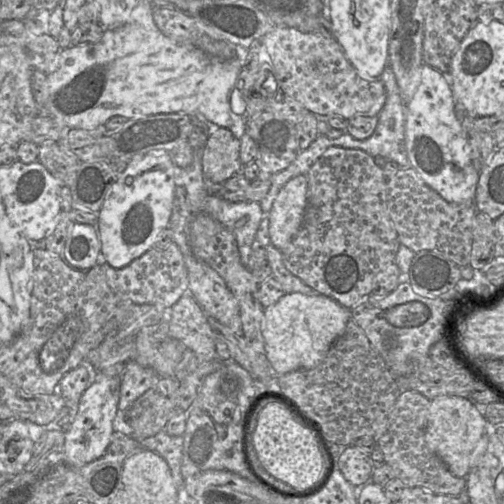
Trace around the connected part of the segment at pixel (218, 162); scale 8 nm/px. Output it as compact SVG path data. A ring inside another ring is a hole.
M210 125L210 135L203 148L203 172L208 181L224 183L241 166L240 139L226 127Z

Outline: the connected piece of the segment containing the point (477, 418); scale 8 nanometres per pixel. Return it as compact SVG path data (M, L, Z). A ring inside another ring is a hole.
M438 396L431 400L428 409L425 443L456 477L466 478L471 469L471 453L478 441L488 433L488 422L470 398Z

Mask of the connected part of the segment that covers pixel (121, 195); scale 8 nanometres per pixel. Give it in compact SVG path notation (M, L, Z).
M166 150L151 151L144 155L136 156L135 158L128 161L127 168L123 173L119 175L116 183L112 187L110 194L108 195L100 211L98 212L98 221L96 226L101 240L101 256L105 263L110 264L114 268L123 268L128 264L130 264L133 260L142 256L145 252L147 252L151 248L155 247L155 242L157 241L158 236L164 229L169 228L175 196L175 178L177 175L177 169L178 168L173 162L171 153Z

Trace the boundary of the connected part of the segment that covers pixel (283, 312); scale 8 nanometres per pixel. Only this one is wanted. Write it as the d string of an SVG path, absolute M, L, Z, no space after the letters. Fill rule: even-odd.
M286 293L275 304L265 308L263 338L265 354L276 376L313 369L323 362L334 342L344 334L351 319L351 309L318 294Z

